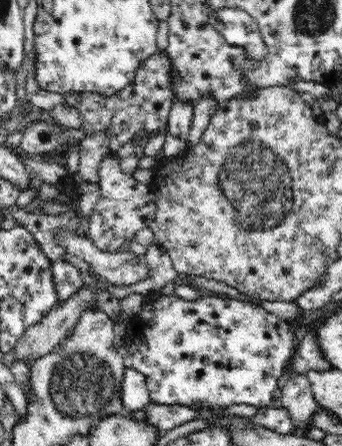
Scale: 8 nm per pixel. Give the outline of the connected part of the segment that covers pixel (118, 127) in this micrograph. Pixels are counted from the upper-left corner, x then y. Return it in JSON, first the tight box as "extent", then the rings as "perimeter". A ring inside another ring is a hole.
{"extent":[77,49,174,152],"perimeter":[[[158,49],[153,56],[145,59],[139,65],[133,83],[127,85],[121,91],[117,91],[115,95],[107,97],[100,93],[81,92],[80,105],[77,107],[82,116],[79,129],[85,132],[84,137],[97,132],[107,132],[109,148],[113,152],[117,152],[121,146],[132,140],[137,133],[143,135],[142,139],[137,141],[137,144],[144,145],[150,133],[165,127],[168,122],[168,116],[174,103],[173,82],[174,75],[172,75],[172,67],[167,51]]]}

